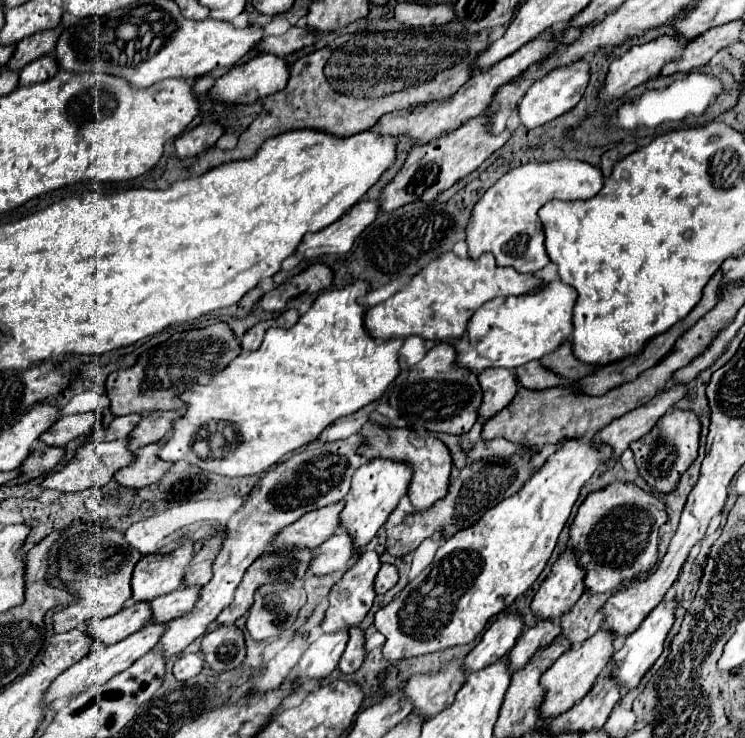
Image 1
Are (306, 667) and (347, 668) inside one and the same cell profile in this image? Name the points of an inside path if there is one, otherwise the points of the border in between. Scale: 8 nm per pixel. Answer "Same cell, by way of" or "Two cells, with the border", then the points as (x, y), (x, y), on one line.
Two cells, with the border (338, 668), (339, 662), (341, 661), (341, 656), (345, 651), (349, 639), (348, 629)

